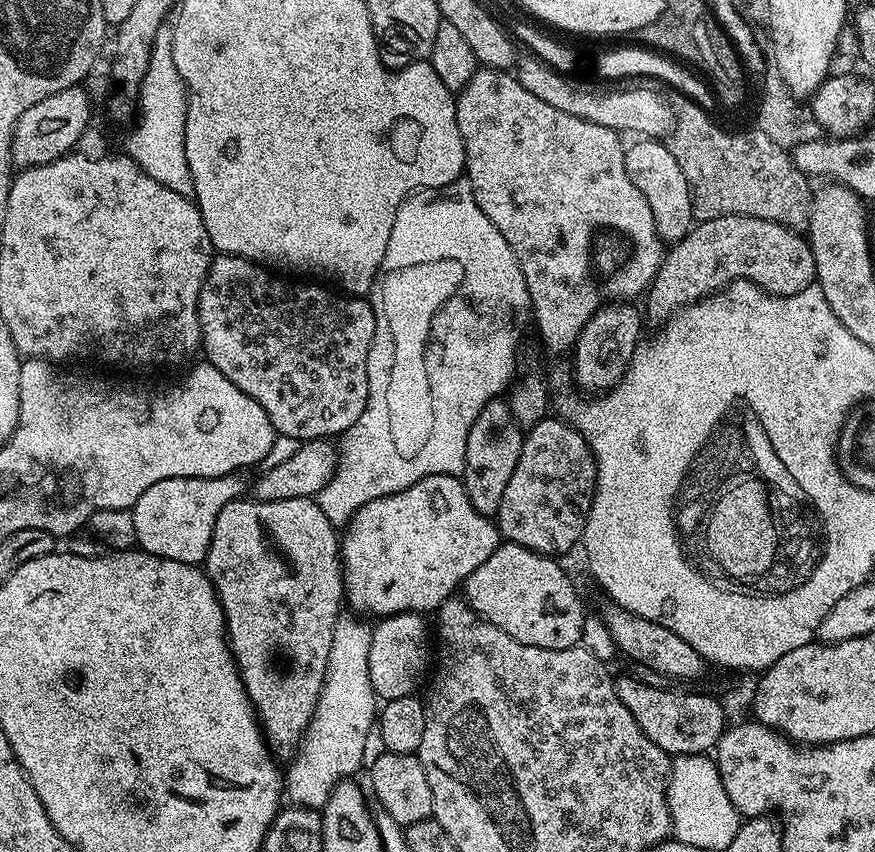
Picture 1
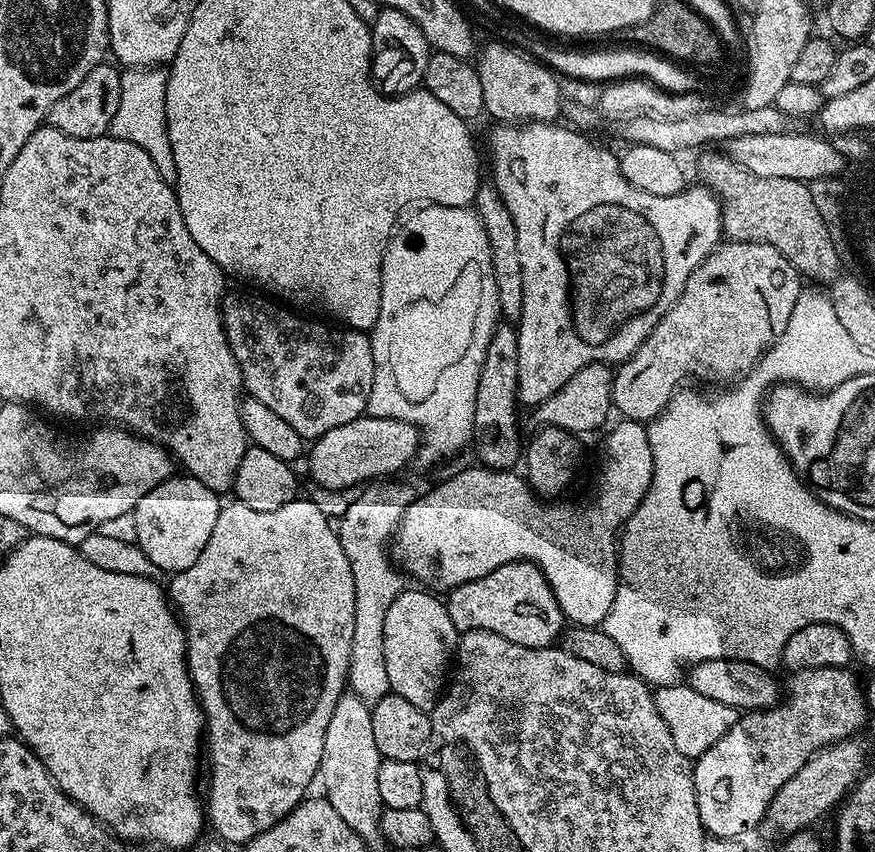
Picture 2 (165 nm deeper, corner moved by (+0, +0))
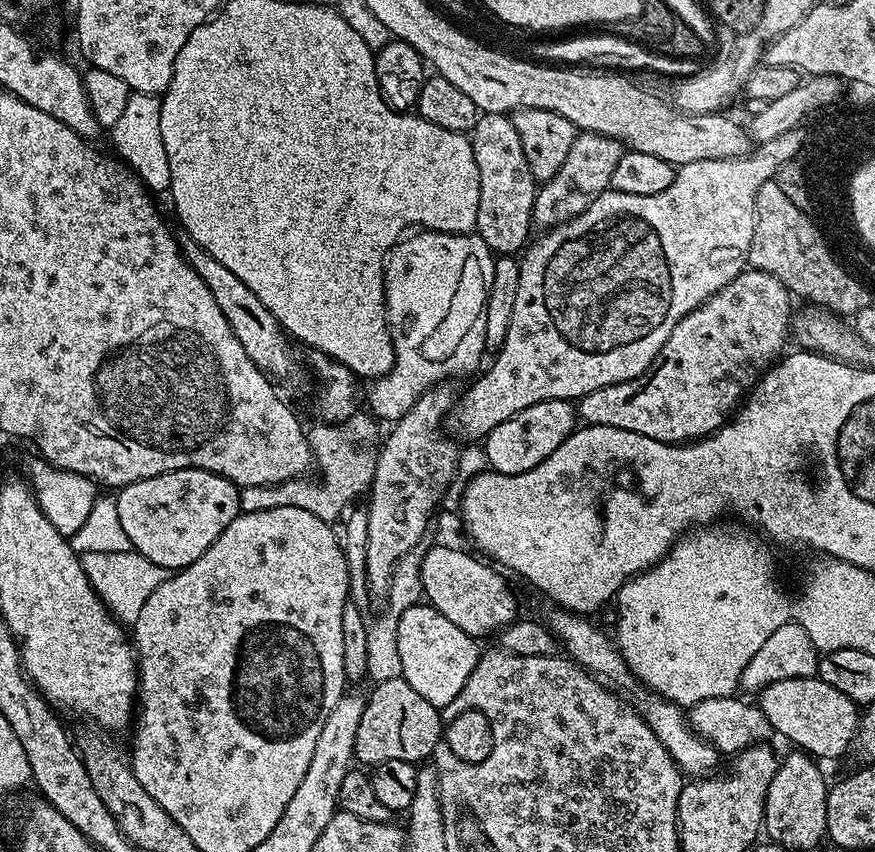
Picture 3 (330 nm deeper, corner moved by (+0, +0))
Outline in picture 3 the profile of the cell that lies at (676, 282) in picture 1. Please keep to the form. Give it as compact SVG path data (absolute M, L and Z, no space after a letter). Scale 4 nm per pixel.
M742 270L726 286L722 286L722 290L718 290L706 302L699 304L693 312L686 314L686 318L682 318L682 322L678 322L678 326L674 326L670 338L666 338L662 350L658 350L658 354L652 359L652 365L642 374L638 374L638 378L630 378L626 382L611 384L610 386L599 388L590 394L580 397L578 401L579 419L583 421L585 425L597 424L598 426L614 426L618 430L630 430L634 434L642 434L646 438L654 438L663 444L691 442L712 435L717 428L724 425L729 417L733 415L734 409L745 399L749 389L755 385L756 381L760 379L763 373L768 371L774 358L779 357L781 353L785 351L785 349L783 350L784 339L788 336L788 319L792 316L792 303L794 303L792 293L788 291L788 287L780 282L774 274L755 270Z

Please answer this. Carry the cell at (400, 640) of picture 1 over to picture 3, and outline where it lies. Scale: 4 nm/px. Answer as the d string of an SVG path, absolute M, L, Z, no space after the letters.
M427 602L410 606L402 618L398 618L398 654L402 661L402 679L414 686L415 692L422 694L422 698L426 698L426 702L435 708L442 710L450 706L450 702L458 698L462 686L466 686L466 678L470 678L482 655L482 648L476 644L479 644L477 637L466 634L466 630L458 630L458 626L454 626L446 614L438 614L438 610Z

